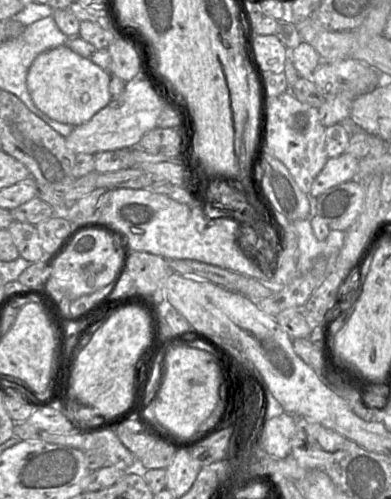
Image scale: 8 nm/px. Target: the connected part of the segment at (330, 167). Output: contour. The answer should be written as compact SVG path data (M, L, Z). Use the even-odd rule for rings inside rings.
M347 153L329 158L321 172L314 179L309 196L317 198L329 188L353 180L358 172L359 160Z

